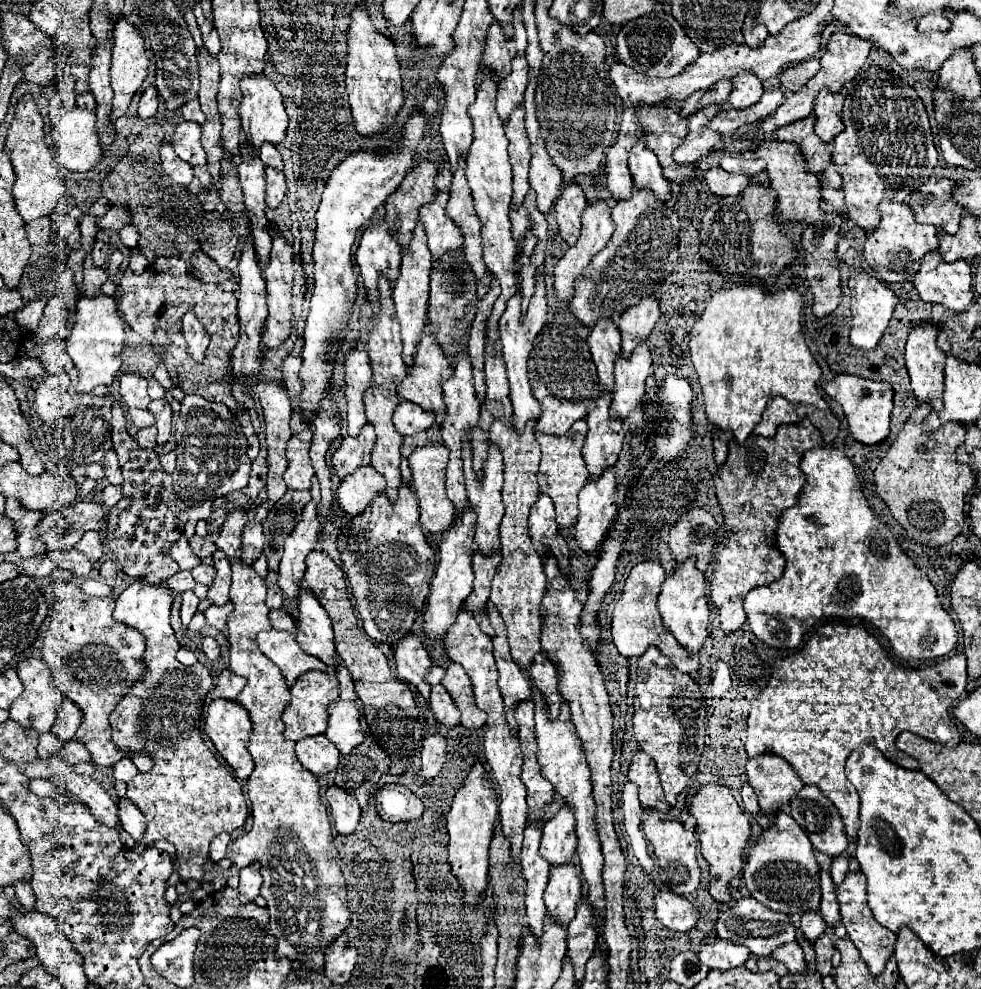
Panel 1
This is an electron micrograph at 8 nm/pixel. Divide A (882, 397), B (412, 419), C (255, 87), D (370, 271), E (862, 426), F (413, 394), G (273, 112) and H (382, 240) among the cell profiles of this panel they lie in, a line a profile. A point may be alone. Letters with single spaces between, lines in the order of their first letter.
A E
B
C G
D H
F

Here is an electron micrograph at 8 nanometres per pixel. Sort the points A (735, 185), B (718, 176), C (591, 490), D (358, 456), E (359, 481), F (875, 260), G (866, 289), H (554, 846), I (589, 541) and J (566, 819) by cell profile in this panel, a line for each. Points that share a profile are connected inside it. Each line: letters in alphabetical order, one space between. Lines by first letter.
A B
C I
D
E
F
G
H J

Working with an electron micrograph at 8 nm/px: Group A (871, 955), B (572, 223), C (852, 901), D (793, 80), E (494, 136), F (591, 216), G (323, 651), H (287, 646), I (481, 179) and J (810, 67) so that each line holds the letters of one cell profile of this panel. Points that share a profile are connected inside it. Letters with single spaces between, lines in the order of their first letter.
A C
B
D J
E I
F
G
H

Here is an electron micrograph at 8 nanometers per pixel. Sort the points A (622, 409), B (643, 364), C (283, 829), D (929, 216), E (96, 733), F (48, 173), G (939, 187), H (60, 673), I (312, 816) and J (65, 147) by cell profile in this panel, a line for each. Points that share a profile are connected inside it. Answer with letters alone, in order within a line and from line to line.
A B
C I
D G
E H
F
J

